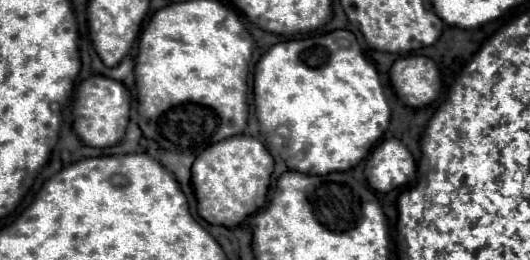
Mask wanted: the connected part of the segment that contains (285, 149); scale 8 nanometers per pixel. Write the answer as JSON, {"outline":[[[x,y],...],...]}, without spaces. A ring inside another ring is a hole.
{"outline":[[[333,30],[323,36],[287,40],[271,46],[255,66],[253,98],[261,132],[267,136],[267,144],[281,154],[291,170],[303,174],[323,176],[329,172],[345,172],[357,166],[373,148],[373,144],[379,142],[391,118],[379,73],[365,57],[353,32],[349,30]],[[281,128],[287,128],[289,136],[279,134]]]}

